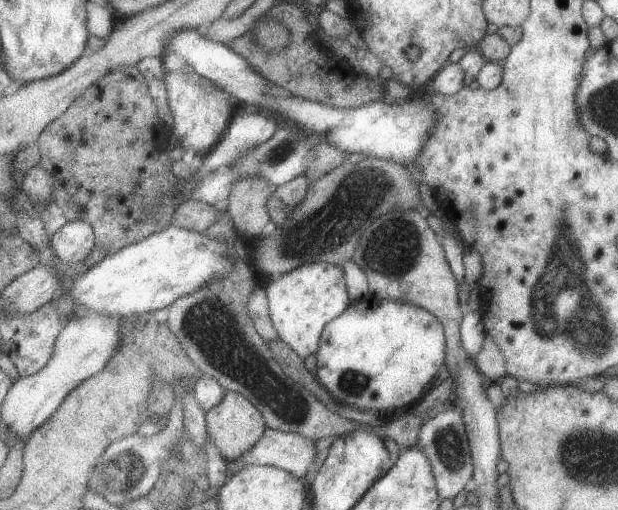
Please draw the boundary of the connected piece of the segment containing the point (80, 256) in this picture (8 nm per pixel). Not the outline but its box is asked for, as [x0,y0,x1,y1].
[52,221,97,266]

